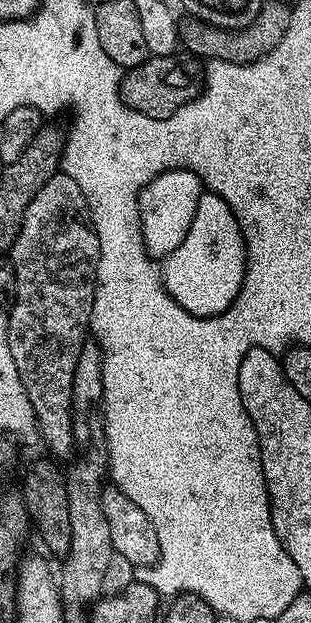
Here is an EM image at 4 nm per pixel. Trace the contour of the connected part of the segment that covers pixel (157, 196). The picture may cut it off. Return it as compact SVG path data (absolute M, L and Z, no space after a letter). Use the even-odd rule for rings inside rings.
M188 169L165 171L139 192L141 235L150 257L162 259L177 251L177 247L181 247L181 239L185 239L185 235L189 232L189 223L193 223L193 211L197 211L197 199L201 199L204 192L205 186L199 176Z

